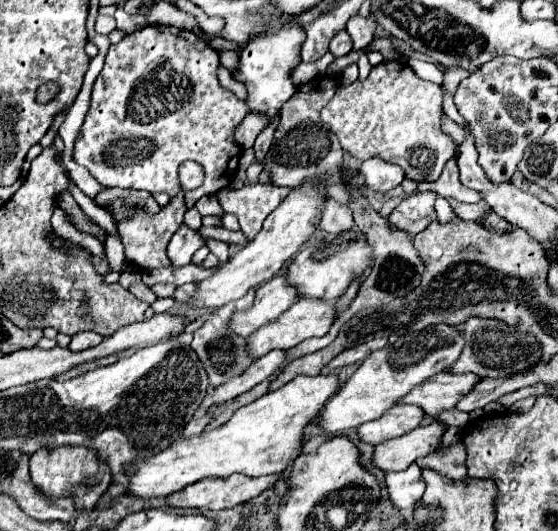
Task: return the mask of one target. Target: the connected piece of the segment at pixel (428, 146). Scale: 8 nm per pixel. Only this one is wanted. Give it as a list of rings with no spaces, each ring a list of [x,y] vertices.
[[[384,60],[371,68],[371,74],[367,80],[355,80],[353,84],[345,86],[339,84],[335,96],[323,106],[321,120],[329,124],[329,128],[337,134],[341,146],[351,156],[363,160],[369,158],[381,158],[393,164],[399,164],[405,170],[405,176],[409,176],[415,182],[435,182],[445,166],[445,162],[455,154],[455,142],[441,132],[441,114],[443,114],[443,90],[455,92],[463,78],[467,78],[469,72],[463,68],[453,68],[453,72],[447,70],[447,78],[443,86],[437,86],[433,82],[425,82],[415,76],[415,72],[399,60]]]

